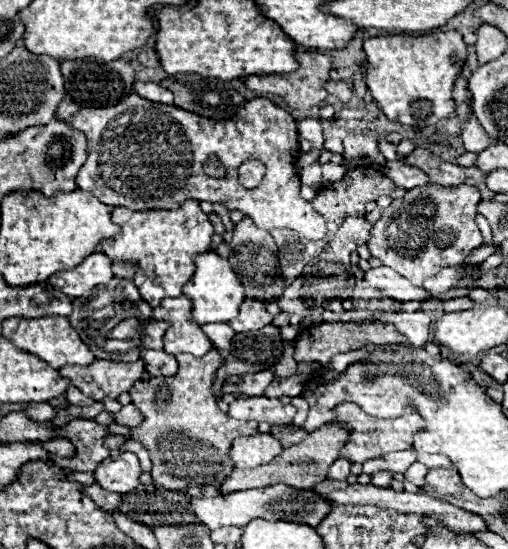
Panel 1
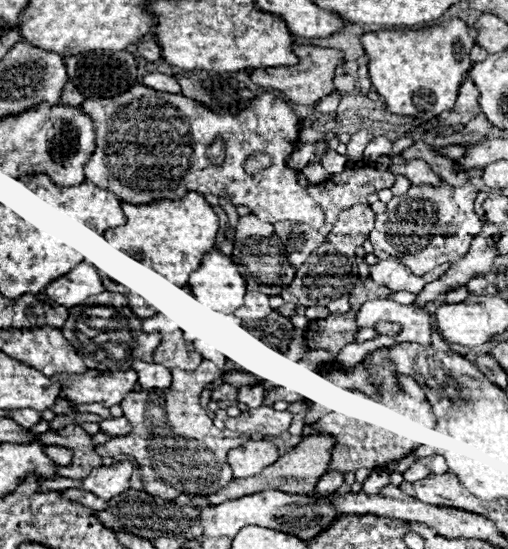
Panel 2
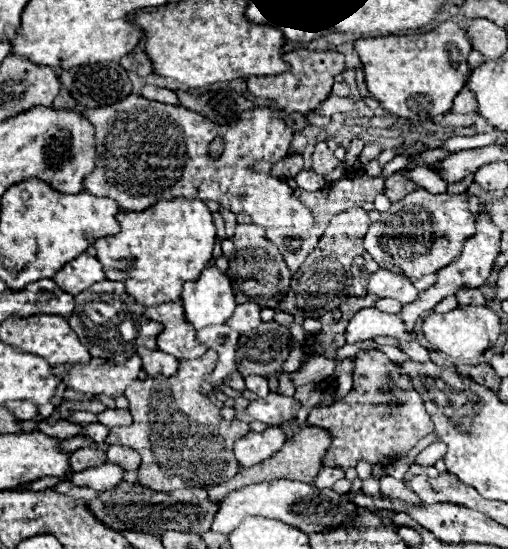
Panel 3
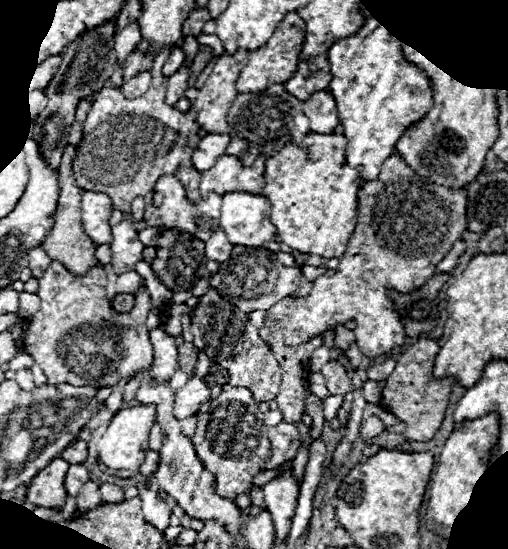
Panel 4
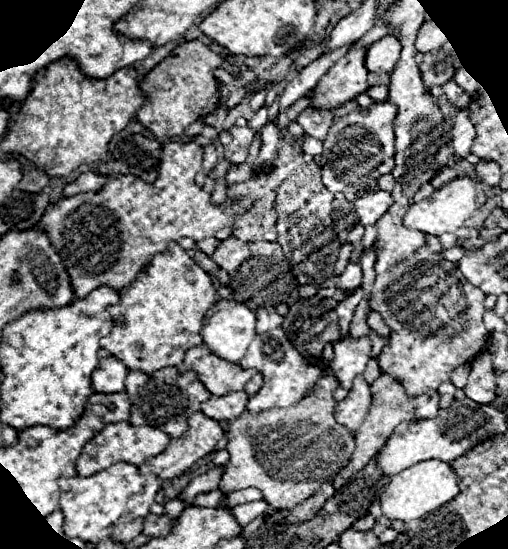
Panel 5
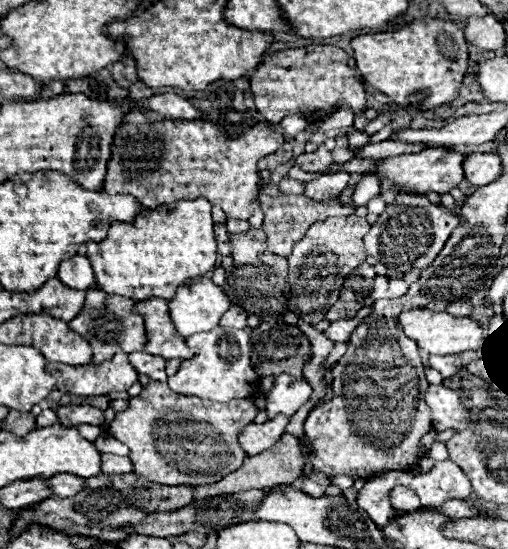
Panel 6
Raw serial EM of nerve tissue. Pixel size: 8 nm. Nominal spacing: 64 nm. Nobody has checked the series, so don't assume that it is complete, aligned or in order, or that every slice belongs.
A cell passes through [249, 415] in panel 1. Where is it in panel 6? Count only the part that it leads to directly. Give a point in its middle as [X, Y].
[289, 393]

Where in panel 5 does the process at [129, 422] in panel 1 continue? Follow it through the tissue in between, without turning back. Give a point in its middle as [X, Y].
[205, 483]

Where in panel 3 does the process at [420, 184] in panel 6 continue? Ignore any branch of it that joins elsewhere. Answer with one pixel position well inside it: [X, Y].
[457, 167]

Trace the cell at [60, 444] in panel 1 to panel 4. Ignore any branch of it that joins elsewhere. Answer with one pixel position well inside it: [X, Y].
[152, 139]

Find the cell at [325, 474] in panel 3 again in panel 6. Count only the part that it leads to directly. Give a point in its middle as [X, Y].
[314, 485]

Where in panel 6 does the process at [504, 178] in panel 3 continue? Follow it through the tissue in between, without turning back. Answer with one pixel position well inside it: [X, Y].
[481, 169]

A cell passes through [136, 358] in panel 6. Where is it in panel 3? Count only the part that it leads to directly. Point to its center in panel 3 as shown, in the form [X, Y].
[154, 362]

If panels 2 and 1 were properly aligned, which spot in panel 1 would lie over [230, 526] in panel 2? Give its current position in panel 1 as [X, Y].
[235, 517]

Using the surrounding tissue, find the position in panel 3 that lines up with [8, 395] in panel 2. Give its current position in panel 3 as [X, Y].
[13, 387]

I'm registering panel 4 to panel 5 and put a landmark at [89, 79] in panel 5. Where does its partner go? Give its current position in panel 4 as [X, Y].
[498, 350]

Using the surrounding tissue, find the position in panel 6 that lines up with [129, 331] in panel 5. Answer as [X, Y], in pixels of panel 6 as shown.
[119, 248]

